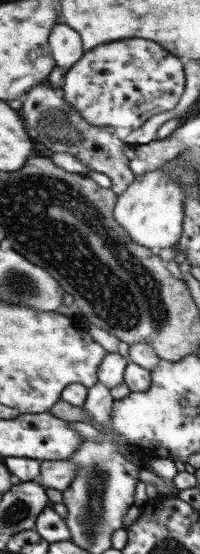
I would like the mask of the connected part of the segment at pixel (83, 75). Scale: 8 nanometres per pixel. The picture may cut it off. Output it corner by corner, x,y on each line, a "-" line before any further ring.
126,39
95,45
65,71
61,90
64,101
80,118
96,127
124,127
134,131
148,118
174,110
183,92
182,61
168,55
154,41

